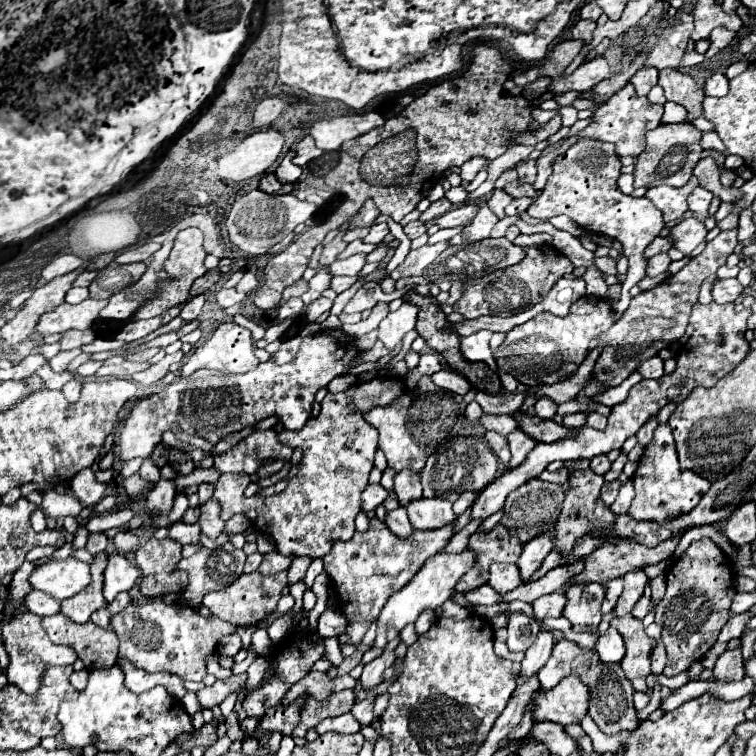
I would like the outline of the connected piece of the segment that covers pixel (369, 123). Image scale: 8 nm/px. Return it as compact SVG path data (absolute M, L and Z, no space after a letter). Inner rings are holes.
M379 112L335 116L329 120L319 120L311 126L311 136L321 150L337 150L345 140L353 140L361 134L367 134L373 128L385 124L385 118Z

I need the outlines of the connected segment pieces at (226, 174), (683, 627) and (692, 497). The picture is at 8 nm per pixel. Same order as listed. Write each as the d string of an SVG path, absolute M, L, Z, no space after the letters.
M269 128L247 136L233 152L223 156L217 166L217 176L229 182L243 182L253 176L265 174L279 158L283 136Z
M709 538L691 542L689 548L665 572L667 592L655 610L655 622L663 628L661 640L667 650L663 674L675 676L701 660L717 642L725 622L731 618L729 606L735 596L735 572L727 556Z
M665 424L655 430L653 440L645 446L645 452L639 460L639 466L633 474L633 486L635 486L635 498L629 508L629 516L635 520L665 520L671 516L679 516L685 512L691 512L707 488L711 486L707 480L697 476L695 472L683 472L677 462L677 450L673 440L673 430Z

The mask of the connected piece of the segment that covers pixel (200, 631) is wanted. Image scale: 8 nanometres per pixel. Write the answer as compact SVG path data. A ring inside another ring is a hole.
M161 596L147 598L145 604L137 604L135 600L131 600L123 612L119 612L111 618L111 628L115 630L115 634L119 636L119 642L121 642L119 658L129 660L135 668L141 668L145 672L171 672L171 674L177 674L181 680L195 680L195 682L201 682L205 678L205 674L207 674L205 660L209 654L215 652L219 640L237 630L237 626L233 626L225 620L219 620L213 614L201 616L193 606L187 606L181 602L167 604Z

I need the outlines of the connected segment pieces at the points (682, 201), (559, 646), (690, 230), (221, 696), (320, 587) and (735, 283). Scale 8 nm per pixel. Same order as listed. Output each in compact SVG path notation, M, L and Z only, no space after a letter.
M695 176L681 188L671 188L671 186L655 186L647 190L647 198L663 212L665 222L675 222L683 218L687 212L687 196L691 194L691 188L697 186Z
M561 640L553 646L553 654L549 662L545 664L543 670L539 670L537 678L543 690L551 690L553 686L559 684L561 678L575 674L583 682L589 684L591 688L591 706L589 706L589 716L595 720L595 724L605 732L605 734L615 734L619 730L635 730L639 726L637 710L633 706L633 686L631 682L625 680L625 674L619 664L601 664L597 652L579 648L575 642Z
M685 218L671 228L669 236L673 238L677 250L681 250L683 254L691 254L697 248L697 244L705 240L705 226L695 218Z
M245 674L231 676L231 678L225 678L225 680L217 680L213 686L207 686L207 688L199 690L197 698L199 698L201 708L215 708L215 706L219 706L229 694L233 694L245 682L245 678L247 678Z
M323 572L323 574L319 574L319 576L315 578L315 582L313 582L313 586L311 586L311 590L313 590L315 596L317 596L317 602L315 602L313 610L309 610L309 614L307 614L307 620L309 620L307 628L297 628L297 630L293 630L293 632L291 632L289 636L285 636L279 644L273 644L271 652L267 654L267 658L271 658L271 660L269 660L269 668L267 668L267 672L265 672L263 684L261 684L257 690L253 690L251 694L247 694L247 698L245 698L245 702L243 702L243 710L247 712L247 716L253 716L253 718L261 720L265 708L271 706L271 704L281 702L281 698L287 694L287 690L289 690L297 680L301 680L319 658L323 658L323 654L325 654L325 638L319 636L319 632L317 632L317 618L323 614L323 610L325 610L325 606L327 606L327 582L329 582L329 576Z
M727 278L727 280L717 280L713 284L713 300L717 304L727 304L735 302L737 296L743 292L743 286L737 278Z

